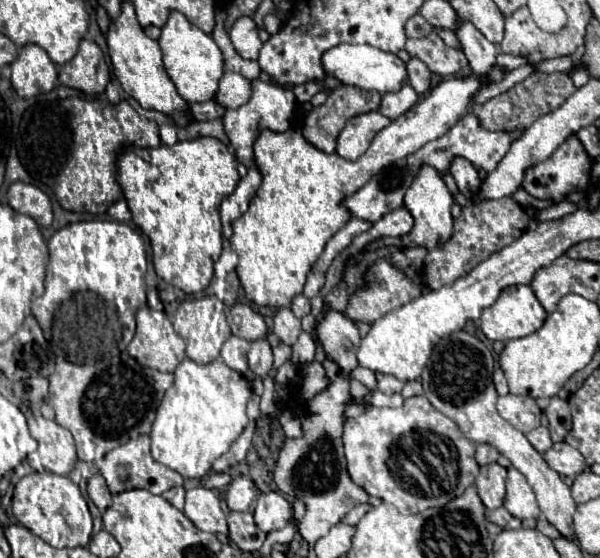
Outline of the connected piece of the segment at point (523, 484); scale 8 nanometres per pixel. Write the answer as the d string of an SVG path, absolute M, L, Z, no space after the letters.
M513 466L507 468L509 476L507 476L507 496L503 506L519 520L525 518L537 518L539 516L539 506L535 500L535 492L531 490L531 486L527 484L525 476L515 470Z

